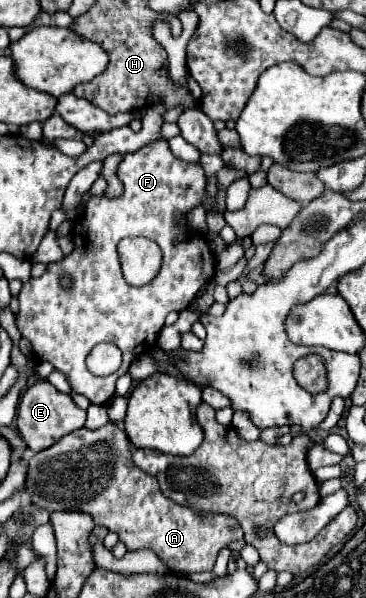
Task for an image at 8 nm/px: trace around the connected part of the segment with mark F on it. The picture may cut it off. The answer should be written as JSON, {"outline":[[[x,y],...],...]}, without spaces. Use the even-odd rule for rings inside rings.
{"outline":[[[155,141],[141,147],[139,151],[127,153],[117,169],[117,177],[125,185],[123,197],[115,201],[107,201],[107,197],[89,199],[83,217],[77,219],[73,225],[73,243],[75,243],[73,253],[65,255],[61,261],[49,263],[45,273],[37,279],[29,279],[19,293],[21,311],[17,317],[17,327],[21,335],[31,341],[35,357],[39,361],[49,361],[55,369],[65,373],[67,379],[71,381],[73,391],[85,395],[95,405],[105,405],[115,395],[115,381],[127,373],[131,361],[147,353],[147,349],[151,351],[151,347],[157,341],[157,333],[163,329],[167,313],[183,311],[197,297],[199,289],[205,283],[209,283],[215,275],[215,255],[211,253],[207,241],[201,235],[195,235],[187,227],[189,211],[199,207],[205,195],[207,177],[201,163],[187,163],[183,159],[177,159],[171,153],[167,141]],[[125,237],[147,237],[155,241],[163,251],[163,265],[159,275],[143,287],[129,285],[121,273],[117,243]],[[61,273],[71,275],[73,279],[71,289],[63,289],[59,285]],[[97,343],[113,343],[123,353],[121,367],[109,377],[97,377],[85,365],[89,351]]]}

